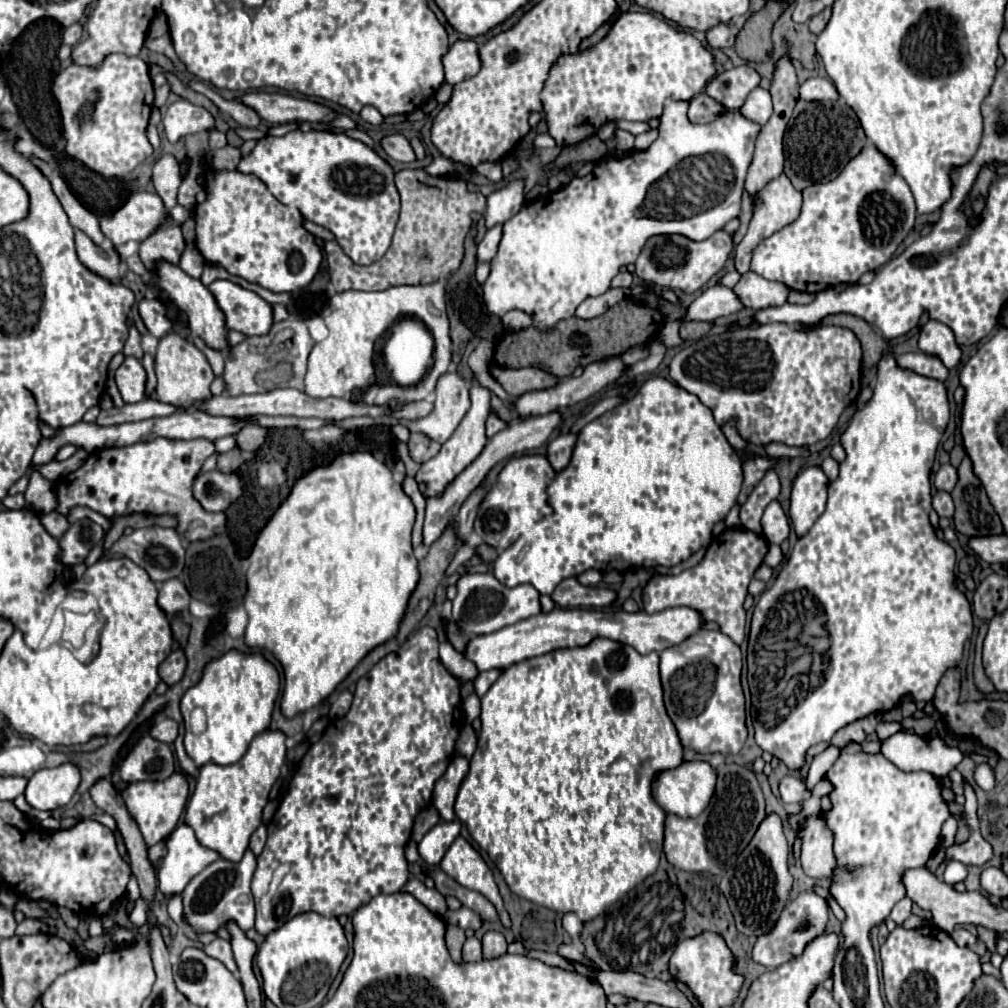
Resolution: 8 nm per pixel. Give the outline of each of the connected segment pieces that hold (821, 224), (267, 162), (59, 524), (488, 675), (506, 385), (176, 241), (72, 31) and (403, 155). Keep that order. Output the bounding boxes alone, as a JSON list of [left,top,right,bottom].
[[751,143,915,293],[237,131,399,265],[41,511,69,539],[473,669,499,697],[489,365,559,397],[139,219,185,269],[63,23,81,45],[381,133,415,163]]

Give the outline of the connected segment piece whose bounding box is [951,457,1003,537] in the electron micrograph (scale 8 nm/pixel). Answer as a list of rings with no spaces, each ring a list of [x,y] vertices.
[[[969,457],[963,459],[959,465],[959,481],[951,491],[955,501],[955,515],[953,523],[959,533],[965,537],[987,537],[987,535],[1001,535],[1003,527],[993,511],[983,485],[973,475]]]

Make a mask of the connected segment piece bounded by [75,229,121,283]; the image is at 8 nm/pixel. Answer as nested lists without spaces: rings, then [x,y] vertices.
[[[79,229],[75,231],[75,245],[79,261],[99,277],[105,277],[107,281],[119,283],[119,269],[121,269],[121,257],[115,249],[103,249],[95,245],[85,233]]]

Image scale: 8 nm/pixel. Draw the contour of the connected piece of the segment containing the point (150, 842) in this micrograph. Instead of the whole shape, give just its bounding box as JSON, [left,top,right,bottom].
[121,771,189,847]

